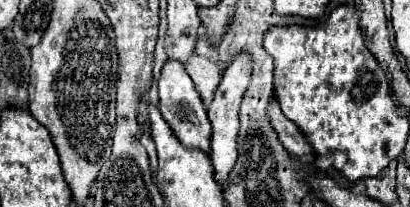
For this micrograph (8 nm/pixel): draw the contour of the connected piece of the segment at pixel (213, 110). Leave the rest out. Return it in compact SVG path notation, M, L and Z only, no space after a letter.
M241 53L237 55L237 59L227 67L227 71L223 73L221 85L215 91L213 103L209 107L209 121L211 121L211 165L213 165L213 173L215 179L221 187L225 187L225 183L229 181L229 171L233 171L233 165L237 161L237 135L239 135L239 105L243 99L243 93L249 85L251 79L251 59L249 55Z

